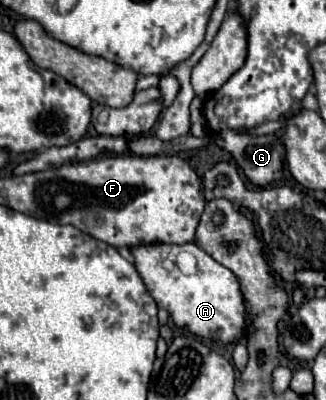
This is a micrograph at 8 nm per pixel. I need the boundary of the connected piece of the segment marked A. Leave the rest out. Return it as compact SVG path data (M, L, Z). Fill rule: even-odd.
M195 243L137 245L131 249L131 253L135 255L135 267L147 291L153 295L157 307L169 307L169 313L177 327L183 327L193 335L223 343L235 343L245 335L249 323L237 275L233 275L233 271L229 271L225 265L217 263L211 255L201 251ZM179 253L192 254L199 263L199 271L194 274L181 273L175 265L175 257Z

